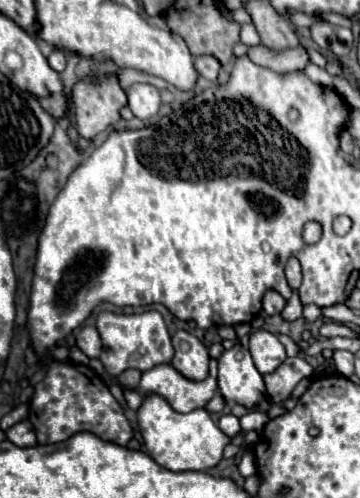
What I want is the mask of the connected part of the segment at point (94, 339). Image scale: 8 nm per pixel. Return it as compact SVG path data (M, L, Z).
M86 326L80 330L78 338L76 338L76 346L88 356L88 358L98 358L100 350L102 350L102 342L100 342L100 334L96 332L94 326Z

